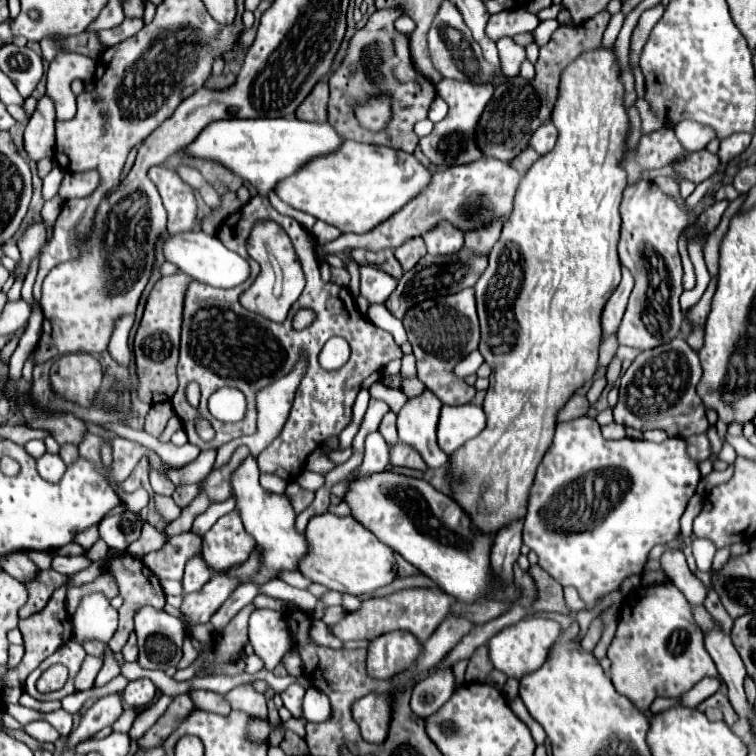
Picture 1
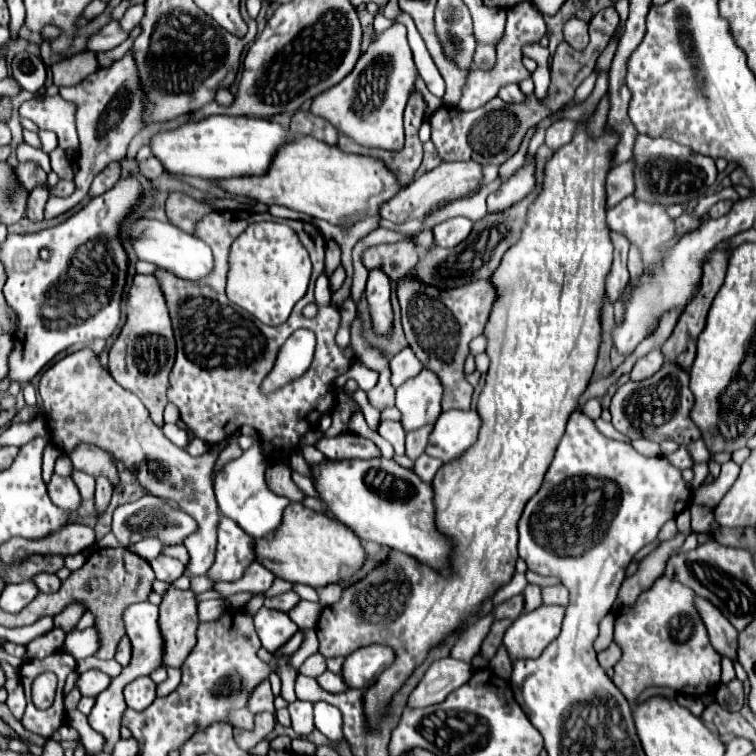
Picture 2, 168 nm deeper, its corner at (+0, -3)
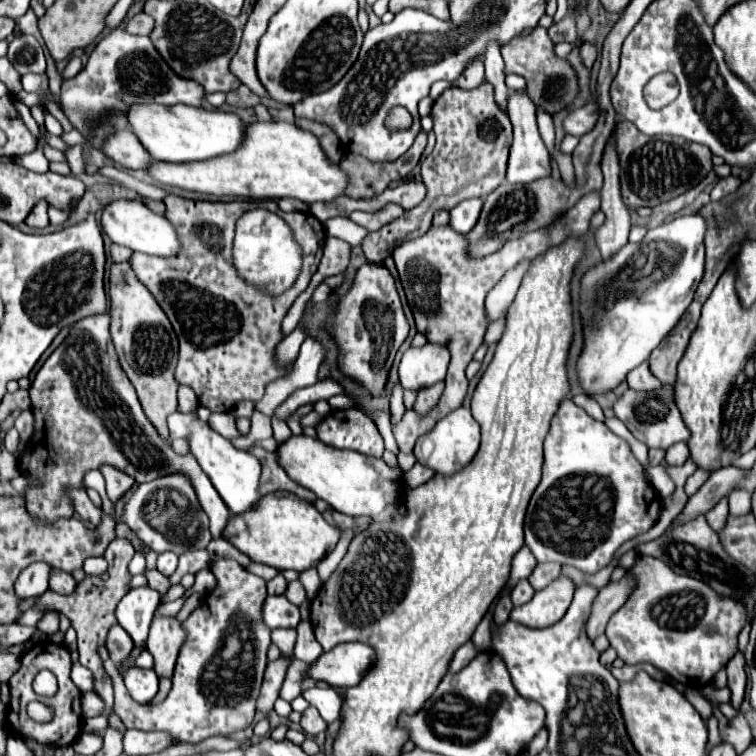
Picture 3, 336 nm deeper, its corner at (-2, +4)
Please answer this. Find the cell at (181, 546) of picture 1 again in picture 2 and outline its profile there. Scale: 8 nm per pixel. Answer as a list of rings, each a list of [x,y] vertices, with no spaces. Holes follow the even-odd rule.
[[[159,554],[157,558],[153,558],[149,564],[151,564],[157,580],[163,580],[167,584],[171,584],[173,580],[177,580],[185,572],[185,566],[177,558],[163,556],[163,554]]]

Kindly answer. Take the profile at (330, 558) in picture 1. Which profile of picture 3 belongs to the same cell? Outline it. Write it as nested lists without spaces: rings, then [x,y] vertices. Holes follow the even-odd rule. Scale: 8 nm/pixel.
[[[275,491],[263,495],[249,511],[235,513],[235,517],[231,513],[221,537],[255,563],[265,563],[277,571],[305,571],[315,567],[329,551],[335,549],[341,531],[331,527],[311,503],[287,491]]]

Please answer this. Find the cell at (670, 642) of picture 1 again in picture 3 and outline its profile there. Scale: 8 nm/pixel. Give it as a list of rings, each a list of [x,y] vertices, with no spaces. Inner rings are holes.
[[[637,555],[635,565],[629,569],[629,573],[635,577],[635,589],[631,591],[625,605],[613,613],[605,629],[605,635],[611,647],[617,651],[617,657],[627,665],[651,663],[681,683],[705,685],[713,681],[715,673],[723,669],[727,661],[737,653],[737,635],[747,621],[745,605],[731,597],[721,597],[699,579],[673,573],[669,565],[655,557]]]

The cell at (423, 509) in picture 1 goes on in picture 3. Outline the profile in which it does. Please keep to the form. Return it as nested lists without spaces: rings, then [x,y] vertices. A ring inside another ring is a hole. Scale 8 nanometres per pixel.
[[[291,435],[287,441],[279,443],[277,447],[277,461],[279,465],[285,469],[285,473],[297,481],[299,485],[307,487],[309,491],[313,491],[319,499],[327,501],[335,511],[347,513],[347,515],[369,515],[373,521],[389,521],[395,513],[401,513],[403,507],[399,505],[401,499],[401,469],[391,469],[383,459],[373,459],[355,451],[343,451],[343,449],[335,449],[329,447],[325,443],[321,443],[319,439],[307,437],[307,435]]]

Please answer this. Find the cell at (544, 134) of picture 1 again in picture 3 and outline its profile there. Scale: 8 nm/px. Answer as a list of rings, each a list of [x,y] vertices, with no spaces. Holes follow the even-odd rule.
[[[589,101],[581,109],[573,109],[565,117],[563,127],[565,127],[565,133],[575,135],[575,137],[581,137],[581,135],[589,133],[595,127],[597,119],[599,119],[599,107],[597,107],[595,101]]]

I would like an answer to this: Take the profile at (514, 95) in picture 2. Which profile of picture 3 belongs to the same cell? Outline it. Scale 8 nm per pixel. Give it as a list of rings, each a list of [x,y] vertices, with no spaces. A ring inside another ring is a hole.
[[[511,91],[509,119],[513,125],[513,145],[511,145],[511,153],[509,153],[507,181],[531,183],[531,181],[549,177],[551,175],[551,157],[549,157],[549,151],[547,151],[547,147],[539,135],[539,129],[537,129],[537,109],[535,109],[533,101],[519,91]]]

